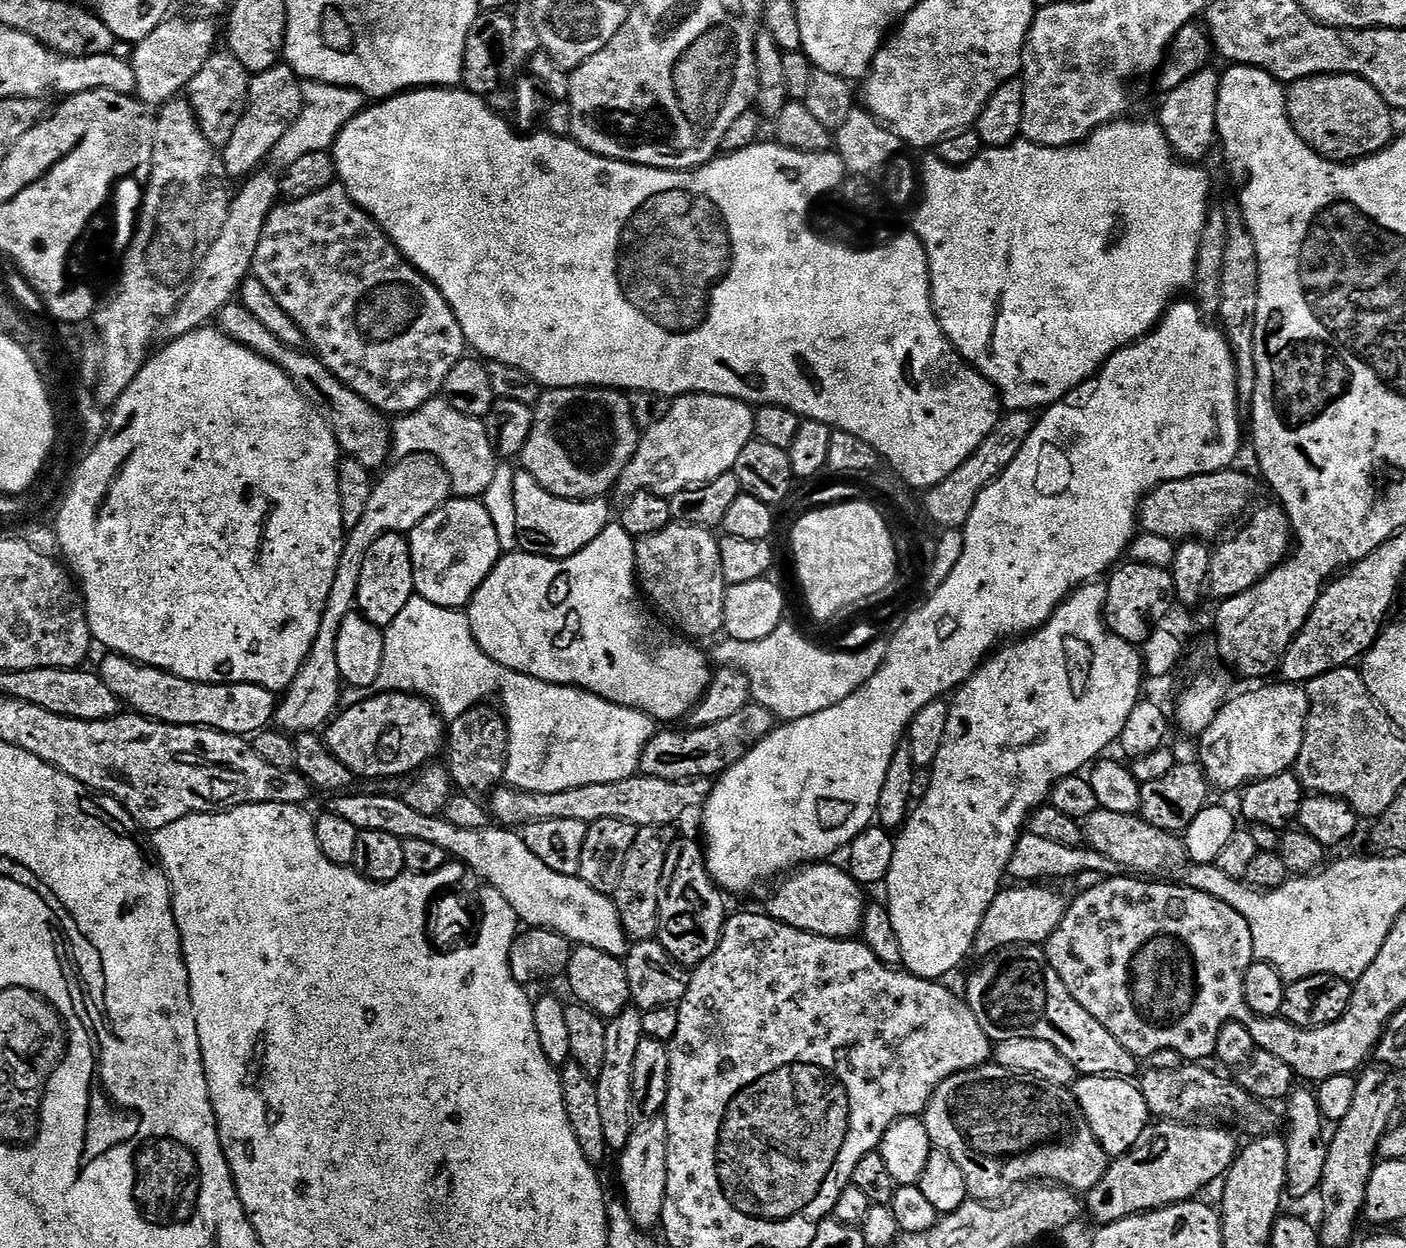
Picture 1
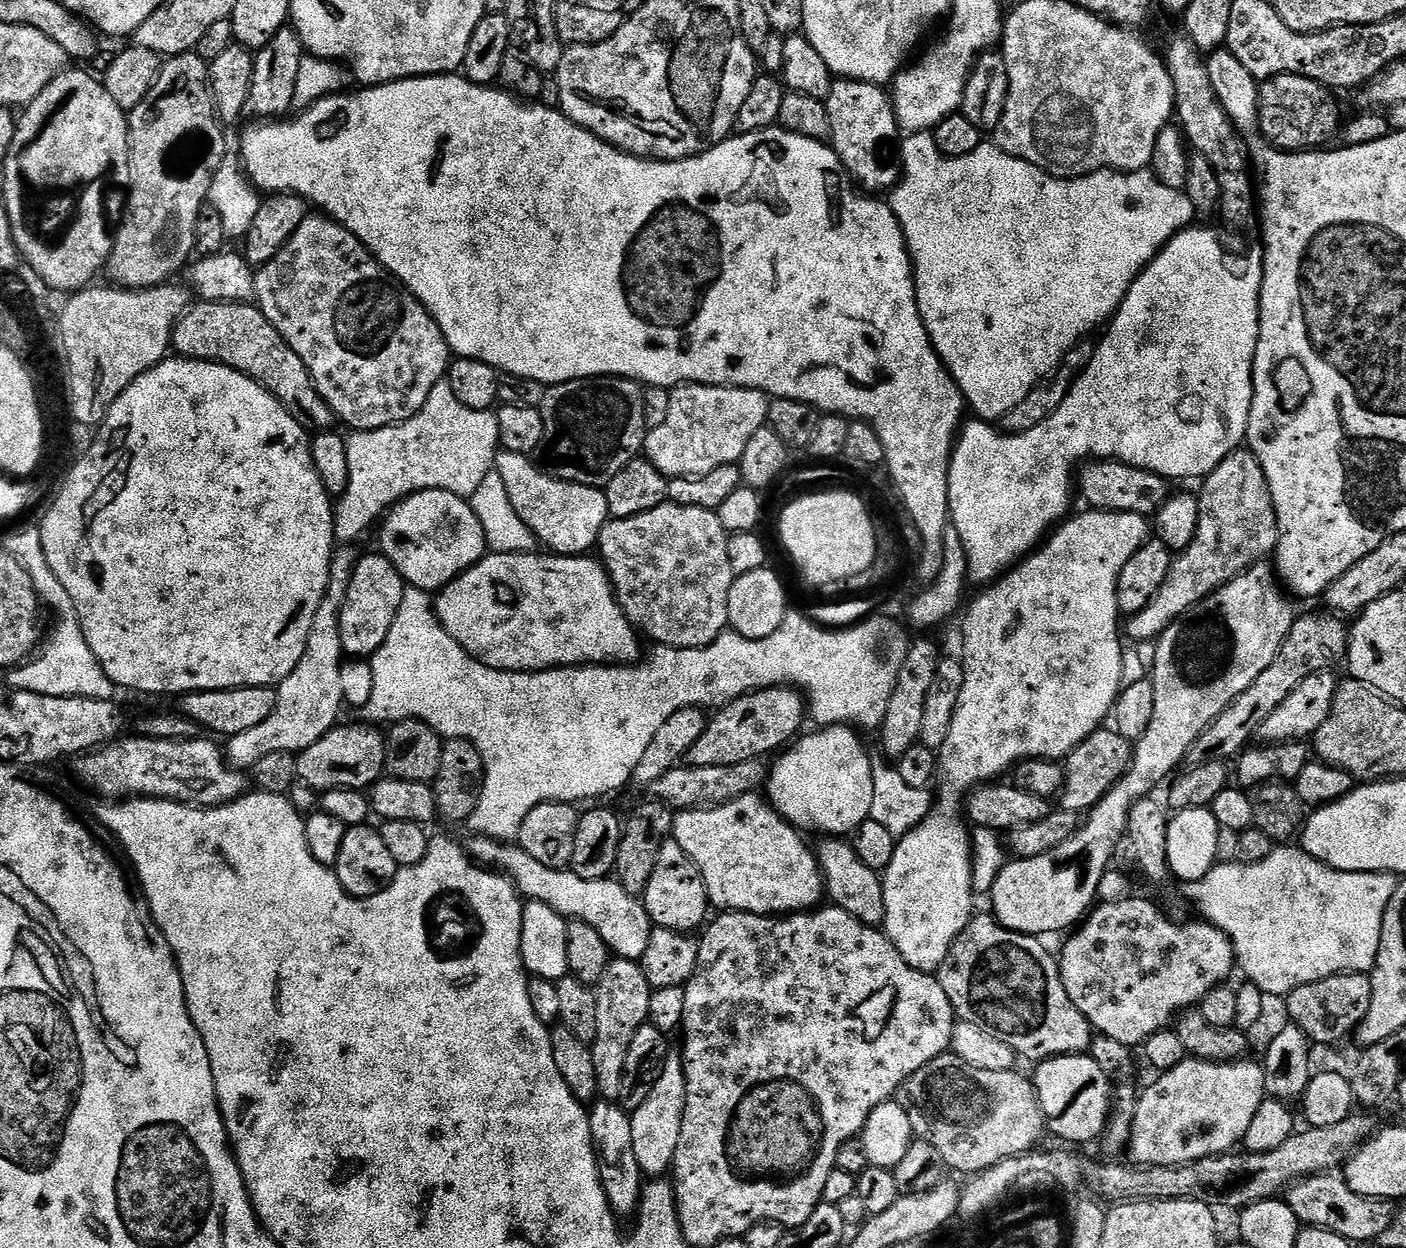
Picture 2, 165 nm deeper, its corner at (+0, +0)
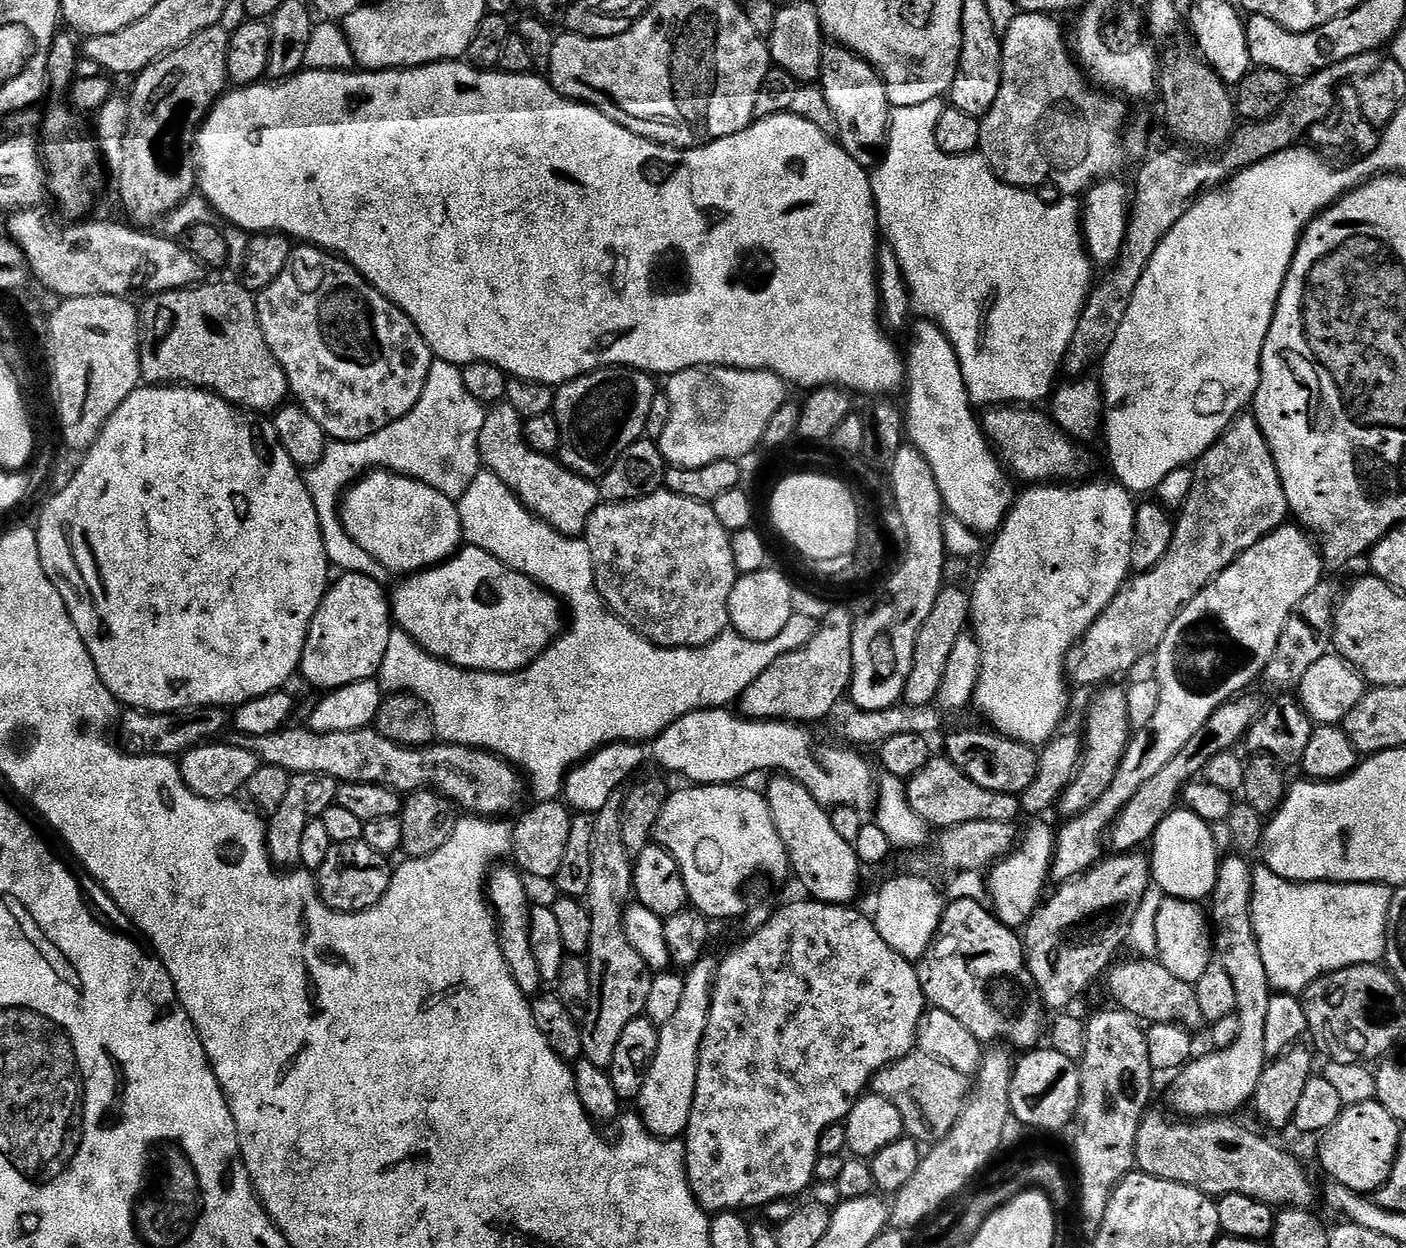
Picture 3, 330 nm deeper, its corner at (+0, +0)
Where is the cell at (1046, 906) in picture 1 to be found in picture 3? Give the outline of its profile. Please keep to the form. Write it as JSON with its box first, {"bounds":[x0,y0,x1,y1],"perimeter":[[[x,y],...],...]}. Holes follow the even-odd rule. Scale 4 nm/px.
{"bounds":[1051,523,1326,882],"perimeter":[[[1285,523],[1284,527],[1276,528],[1266,538],[1262,538],[1246,554],[1239,556],[1235,562],[1218,578],[1214,578],[1202,591],[1195,596],[1189,604],[1174,618],[1170,630],[1166,630],[1166,638],[1157,646],[1154,653],[1156,660],[1156,672],[1154,678],[1160,687],[1158,694],[1158,710],[1154,714],[1154,719],[1150,721],[1150,726],[1138,728],[1133,731],[1126,754],[1118,766],[1118,774],[1114,774],[1114,782],[1110,782],[1110,790],[1094,802],[1082,814],[1073,816],[1063,821],[1064,825],[1058,828],[1055,833],[1056,847],[1052,853],[1051,879],[1056,882],[1065,880],[1075,880],[1076,877],[1084,875],[1088,869],[1094,867],[1101,859],[1106,848],[1106,837],[1116,821],[1116,815],[1134,798],[1134,794],[1202,726],[1206,726],[1206,718],[1213,716],[1222,705],[1229,700],[1241,695],[1252,684],[1252,680],[1259,681],[1264,674],[1264,668],[1268,665],[1270,658],[1278,644],[1278,638],[1282,634],[1282,626],[1286,626],[1286,618],[1296,611],[1298,602],[1314,590],[1321,580],[1325,579],[1326,561],[1318,547],[1317,541],[1303,527],[1295,523]]]}

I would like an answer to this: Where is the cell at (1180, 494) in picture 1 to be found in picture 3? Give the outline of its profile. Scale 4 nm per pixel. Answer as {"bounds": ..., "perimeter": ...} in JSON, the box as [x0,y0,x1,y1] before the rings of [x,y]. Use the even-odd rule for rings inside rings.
{"bounds":[982,406,1092,482],"perimeter":[[[992,406],[982,416],[982,429],[988,443],[994,449],[1000,463],[1013,477],[1028,480],[1024,482],[1084,482],[1092,472],[1092,456],[1084,449],[1083,443],[1077,442],[1068,433],[1056,425],[1047,411],[1035,412],[1032,406]]]}

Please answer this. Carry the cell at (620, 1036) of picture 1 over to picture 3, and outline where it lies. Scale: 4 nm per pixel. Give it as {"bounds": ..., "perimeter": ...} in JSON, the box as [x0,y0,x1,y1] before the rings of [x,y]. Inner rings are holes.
{"bounds":[580,794,654,1070],"perimeter":[[[615,794],[602,806],[600,812],[595,813],[592,825],[594,826],[594,846],[590,846],[590,890],[586,897],[588,913],[590,914],[590,946],[586,953],[588,969],[590,970],[590,1010],[588,1017],[582,1021],[580,1033],[582,1034],[583,1059],[594,1062],[594,1066],[607,1070],[610,1062],[614,1062],[614,1050],[622,1033],[634,1018],[644,1015],[646,997],[650,994],[650,982],[654,975],[653,969],[630,946],[626,913],[633,899],[632,870],[634,856],[626,850],[626,842],[622,838],[622,806],[623,795]]]}

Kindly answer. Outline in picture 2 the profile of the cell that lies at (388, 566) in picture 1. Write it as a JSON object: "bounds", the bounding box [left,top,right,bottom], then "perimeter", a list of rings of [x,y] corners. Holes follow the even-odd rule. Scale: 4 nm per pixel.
{"bounds":[340,554,405,658],"perimeter":[[[383,554],[376,556],[361,555],[352,569],[350,590],[346,590],[344,605],[340,611],[340,633],[345,653],[352,658],[371,658],[386,642],[390,626],[394,626],[394,614],[402,606],[405,590],[400,571]]]}

